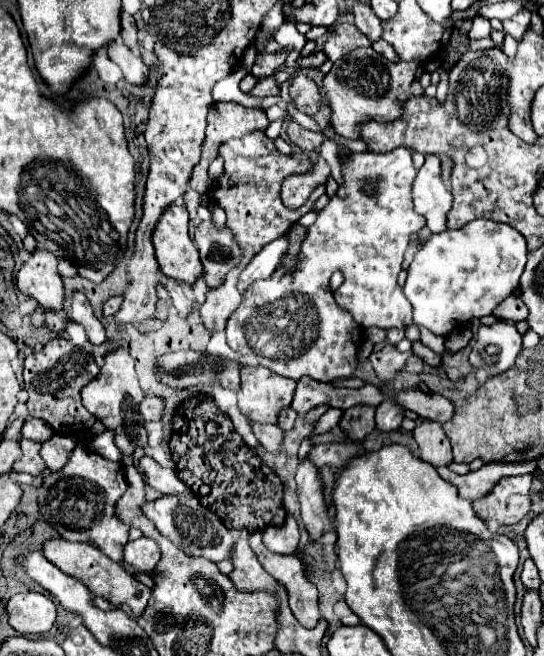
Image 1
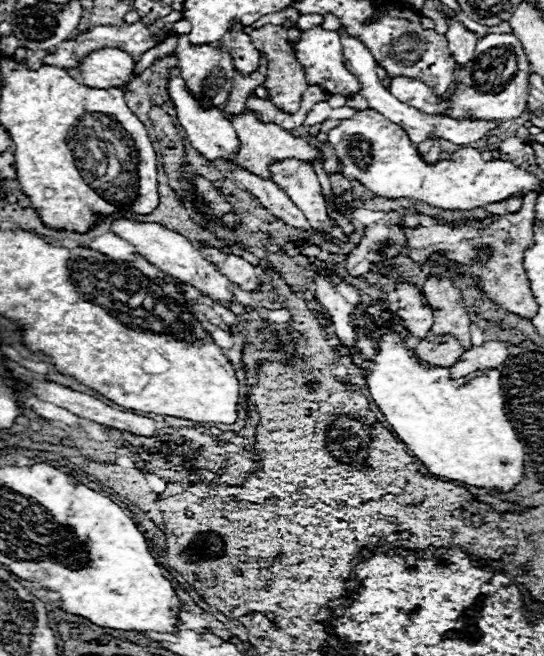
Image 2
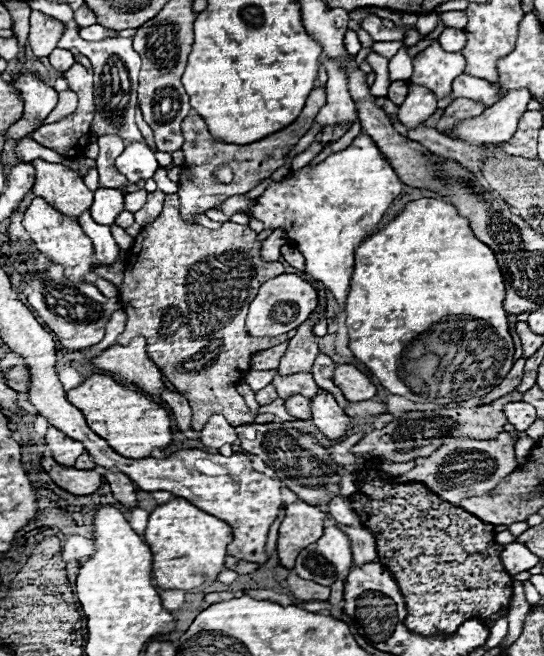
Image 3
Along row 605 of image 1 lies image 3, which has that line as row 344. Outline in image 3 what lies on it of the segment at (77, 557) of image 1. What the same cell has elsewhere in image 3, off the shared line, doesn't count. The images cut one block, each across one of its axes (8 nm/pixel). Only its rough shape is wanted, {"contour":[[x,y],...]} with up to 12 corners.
{"contour":[[146,340],[112,344],[90,364],[160,396],[162,374]]}

